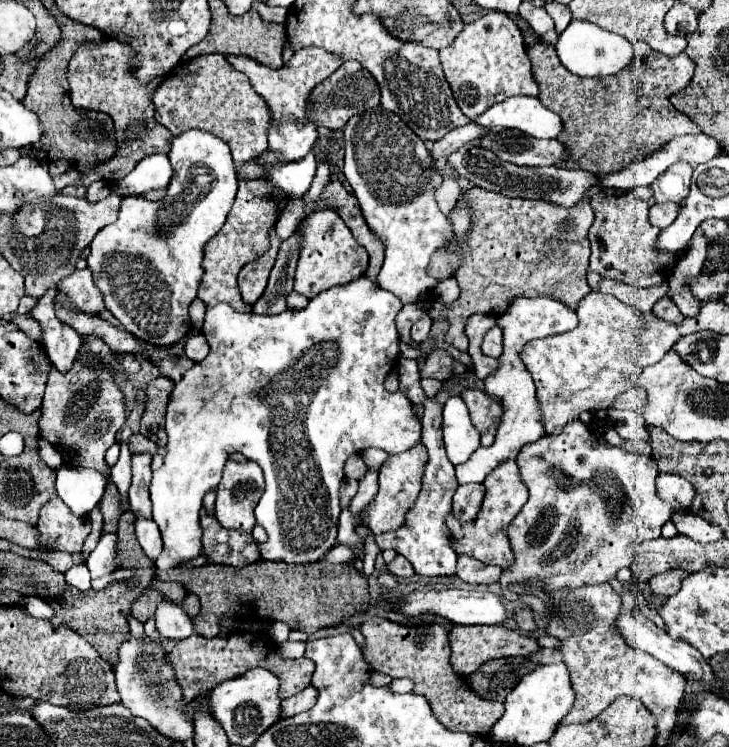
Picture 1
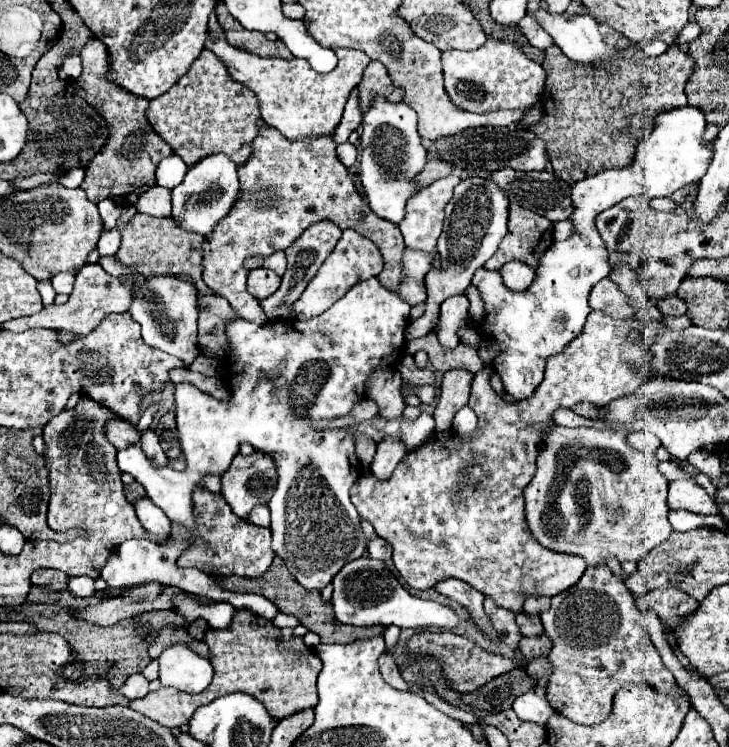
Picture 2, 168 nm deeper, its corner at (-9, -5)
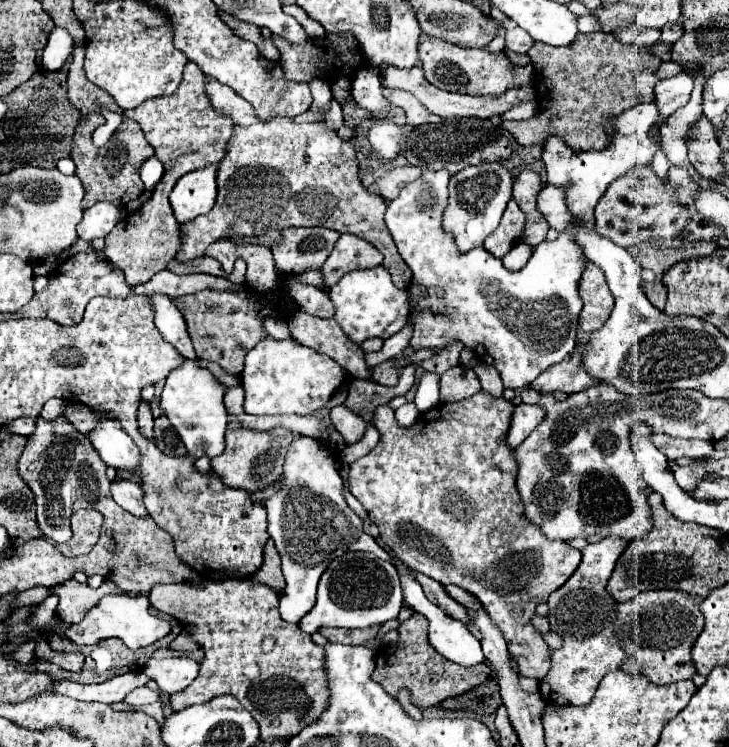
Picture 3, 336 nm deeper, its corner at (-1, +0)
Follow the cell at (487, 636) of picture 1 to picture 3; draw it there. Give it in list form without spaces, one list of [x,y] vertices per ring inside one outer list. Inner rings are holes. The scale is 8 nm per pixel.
[[[414,612],[406,622],[398,628],[398,642],[394,646],[378,648],[376,652],[376,670],[372,674],[374,682],[382,684],[384,690],[396,696],[400,686],[406,686],[412,692],[412,702],[416,706],[436,706],[450,696],[460,696],[470,688],[478,686],[490,676],[488,662],[480,662],[476,666],[458,666],[442,654],[438,654],[428,642],[428,618]]]

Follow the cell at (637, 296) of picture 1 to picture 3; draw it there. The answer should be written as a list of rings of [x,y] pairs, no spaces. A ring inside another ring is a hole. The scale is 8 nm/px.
[[[588,262],[586,274],[580,278],[580,298],[584,300],[580,328],[582,332],[596,332],[608,320],[610,310],[614,308],[614,300],[610,298],[602,270],[598,270],[598,266],[592,262]]]

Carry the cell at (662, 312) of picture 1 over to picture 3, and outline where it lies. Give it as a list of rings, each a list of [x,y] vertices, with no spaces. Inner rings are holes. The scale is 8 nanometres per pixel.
[[[642,282],[642,288],[648,296],[648,300],[658,308],[658,310],[664,310],[666,306],[666,296],[668,296],[668,290],[662,282]]]

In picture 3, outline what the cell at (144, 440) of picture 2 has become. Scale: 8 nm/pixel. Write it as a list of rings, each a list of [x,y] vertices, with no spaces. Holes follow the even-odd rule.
[[[142,402],[138,408],[138,430],[146,440],[152,440],[152,422],[154,422],[154,418],[152,418],[150,406]]]

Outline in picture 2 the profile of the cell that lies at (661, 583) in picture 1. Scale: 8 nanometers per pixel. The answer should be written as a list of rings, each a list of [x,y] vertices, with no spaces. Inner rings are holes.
[[[654,589],[654,591],[648,591],[644,597],[636,599],[636,605],[642,613],[646,611],[654,611],[658,615],[658,619],[662,623],[666,623],[666,627],[670,629],[668,635],[666,635],[666,641],[668,645],[674,649],[678,647],[678,641],[676,641],[676,635],[674,635],[674,627],[678,623],[682,623],[682,619],[686,619],[686,615],[690,615],[690,611],[696,611],[698,603],[678,591],[678,589]]]

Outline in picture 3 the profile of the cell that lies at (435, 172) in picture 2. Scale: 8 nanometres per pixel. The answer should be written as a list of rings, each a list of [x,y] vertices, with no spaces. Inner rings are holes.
[[[410,164],[396,166],[376,180],[376,192],[386,200],[394,200],[400,194],[400,190],[406,184],[414,182],[420,174],[422,174],[422,170],[418,166],[410,166]]]

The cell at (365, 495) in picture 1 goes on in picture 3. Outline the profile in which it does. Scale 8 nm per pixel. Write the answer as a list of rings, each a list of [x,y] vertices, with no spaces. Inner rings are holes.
[[[406,402],[404,406],[400,406],[396,412],[396,422],[398,422],[398,426],[402,426],[402,428],[408,428],[408,426],[412,426],[414,422],[416,422],[416,418],[418,418],[418,410],[416,410],[416,406],[412,404],[412,402]]]

